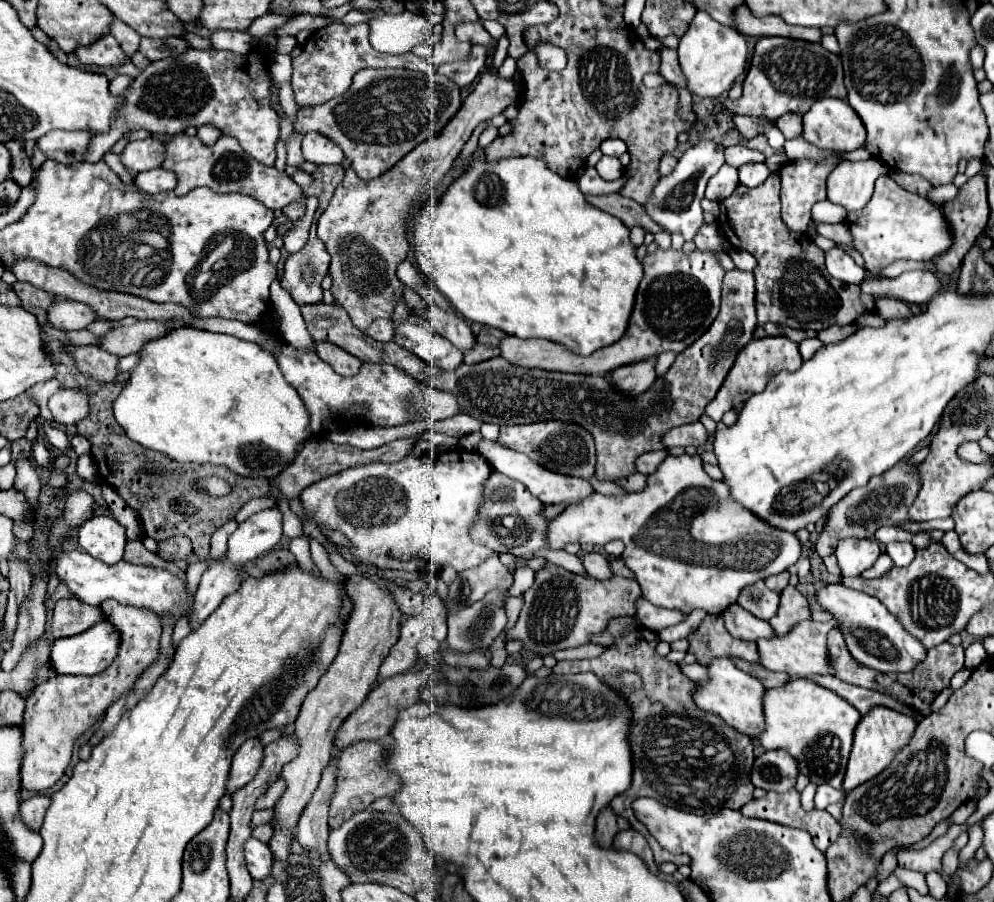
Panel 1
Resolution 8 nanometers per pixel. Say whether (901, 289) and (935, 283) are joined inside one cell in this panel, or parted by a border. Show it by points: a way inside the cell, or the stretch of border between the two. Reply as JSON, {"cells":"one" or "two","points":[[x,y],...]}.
{"cells":"one","points":[[918,286]]}

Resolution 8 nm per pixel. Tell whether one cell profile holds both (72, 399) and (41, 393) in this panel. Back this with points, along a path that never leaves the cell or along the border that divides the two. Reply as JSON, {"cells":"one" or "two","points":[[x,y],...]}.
{"cells":"two","points":[[54,424],[54,418],[52,412],[49,410],[48,403],[53,394],[56,394],[59,390],[64,389]]}

